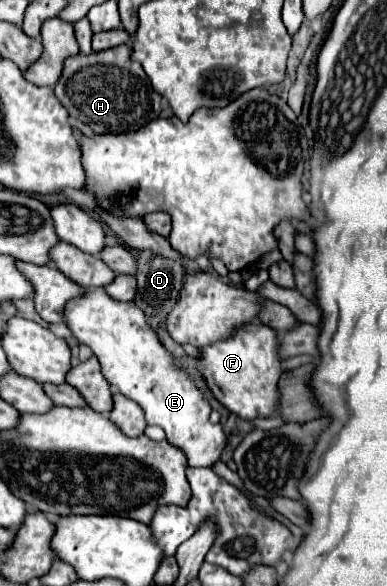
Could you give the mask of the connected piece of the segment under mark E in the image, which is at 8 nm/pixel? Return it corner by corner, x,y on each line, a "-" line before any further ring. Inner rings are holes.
103,288
87,290
85,296
69,302
69,306
65,308
65,322
73,330
75,338
81,344
87,344
93,350
93,354
99,358
103,376
113,386
117,386
123,396
135,400
143,408
147,424
155,424
165,430
167,442
181,448
187,454
189,466
213,466
221,458
221,452
227,444
223,426
213,424
209,420
209,412
211,412
209,402
203,398
203,394
197,388
197,384
193,382
193,378
173,362
173,356
167,352
167,348
159,340
157,332
147,322
147,316
133,302
117,302
117,300
109,298
109,294

